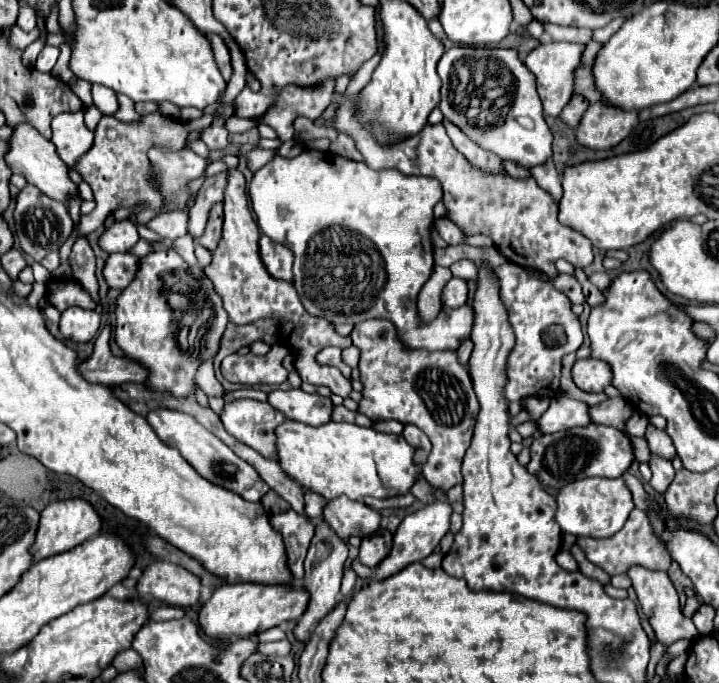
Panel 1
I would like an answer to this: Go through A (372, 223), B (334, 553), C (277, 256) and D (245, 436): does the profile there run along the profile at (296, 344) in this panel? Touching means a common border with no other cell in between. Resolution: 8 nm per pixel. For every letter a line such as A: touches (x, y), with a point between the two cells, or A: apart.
A: touches (305, 310)
B: apart
C: touches (265, 267)
D: apart

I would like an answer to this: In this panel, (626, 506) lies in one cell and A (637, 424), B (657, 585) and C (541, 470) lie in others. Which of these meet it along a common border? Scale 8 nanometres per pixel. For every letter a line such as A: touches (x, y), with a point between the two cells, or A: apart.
A: apart
B: apart
C: touches (588, 477)

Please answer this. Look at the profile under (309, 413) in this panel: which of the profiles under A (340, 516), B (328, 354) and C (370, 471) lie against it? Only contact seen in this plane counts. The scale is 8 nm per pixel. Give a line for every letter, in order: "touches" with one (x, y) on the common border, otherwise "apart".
A: apart
B: apart
C: touches (308, 424)

